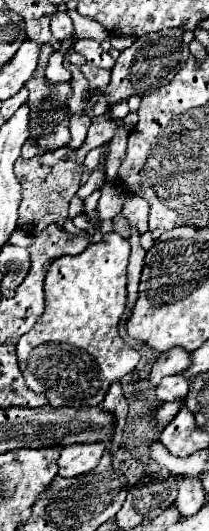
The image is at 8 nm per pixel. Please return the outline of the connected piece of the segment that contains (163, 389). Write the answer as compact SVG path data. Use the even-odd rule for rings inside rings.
M168 375L156 387L156 397L160 401L184 401L188 395L190 381L184 375Z

